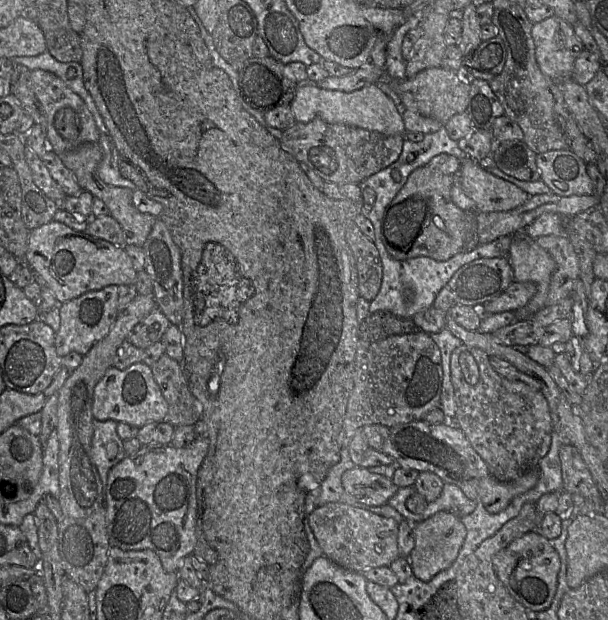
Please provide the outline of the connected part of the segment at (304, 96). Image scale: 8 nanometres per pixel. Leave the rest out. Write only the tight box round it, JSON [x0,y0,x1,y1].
[291,82,406,135]

